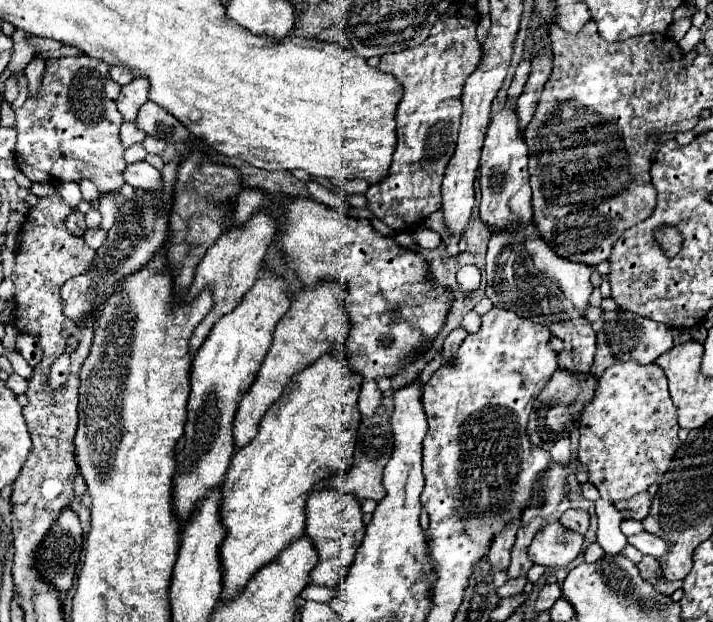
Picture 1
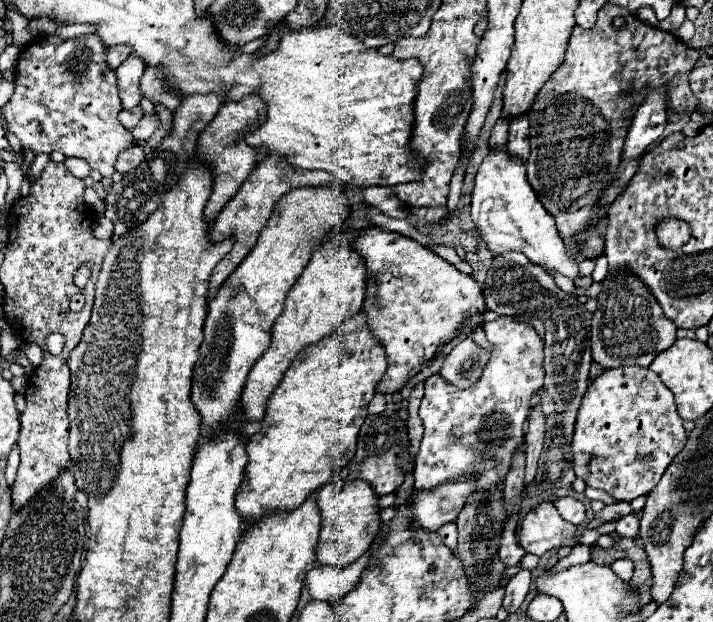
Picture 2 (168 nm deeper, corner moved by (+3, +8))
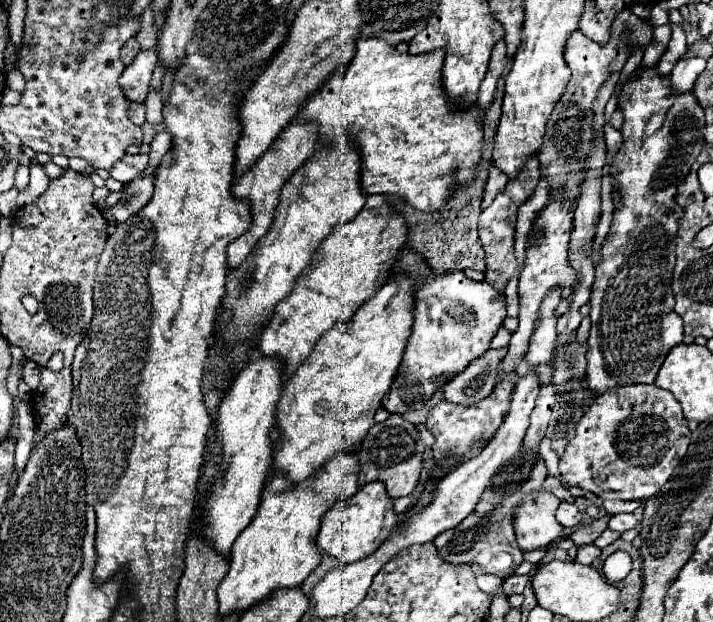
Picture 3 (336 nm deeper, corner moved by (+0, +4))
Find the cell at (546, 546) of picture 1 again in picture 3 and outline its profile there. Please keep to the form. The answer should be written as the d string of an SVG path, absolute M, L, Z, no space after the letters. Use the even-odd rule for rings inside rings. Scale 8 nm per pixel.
M536 492L516 508L514 528L518 546L524 552L540 550L554 544L562 534L564 526L556 520L556 508L560 500L552 492Z

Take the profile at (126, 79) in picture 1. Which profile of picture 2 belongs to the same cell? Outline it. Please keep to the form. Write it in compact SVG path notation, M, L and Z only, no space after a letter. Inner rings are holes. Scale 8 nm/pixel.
M117 44L117 46L109 48L107 50L107 64L109 64L109 68L117 70L121 66L121 62L125 62L131 56L131 52L133 52L133 48L129 48L127 44L125 46L123 44Z

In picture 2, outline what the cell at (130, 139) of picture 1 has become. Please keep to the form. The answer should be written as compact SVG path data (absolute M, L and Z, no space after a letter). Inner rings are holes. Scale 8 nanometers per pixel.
M141 106L131 108L131 110L121 110L121 112L119 112L119 120L121 120L121 124L123 124L125 128L129 128L129 130L133 130L133 128L139 124L141 118L143 118L143 110L141 110Z

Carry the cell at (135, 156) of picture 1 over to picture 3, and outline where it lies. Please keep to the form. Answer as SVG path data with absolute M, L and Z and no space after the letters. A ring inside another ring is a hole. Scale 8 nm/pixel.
M150 90L144 106L146 106L146 122L148 124L160 124L164 120L164 116L162 116L164 104L160 98L160 90Z

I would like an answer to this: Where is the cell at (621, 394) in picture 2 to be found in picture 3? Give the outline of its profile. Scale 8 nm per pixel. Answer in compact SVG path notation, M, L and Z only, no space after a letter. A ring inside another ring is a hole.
M624 384L596 396L560 458L562 486L578 486L600 498L638 500L654 496L672 476L690 444L688 422L672 392L656 384Z

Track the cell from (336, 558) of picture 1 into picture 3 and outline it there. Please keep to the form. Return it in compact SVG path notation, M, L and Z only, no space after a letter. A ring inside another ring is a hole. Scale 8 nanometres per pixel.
M370 482L360 486L360 490L342 502L336 502L322 518L322 528L318 534L318 548L324 554L332 554L334 558L350 564L358 562L364 556L372 554L382 542L384 536L392 532L392 526L398 524L398 516L392 510L392 498L386 494L382 482Z

